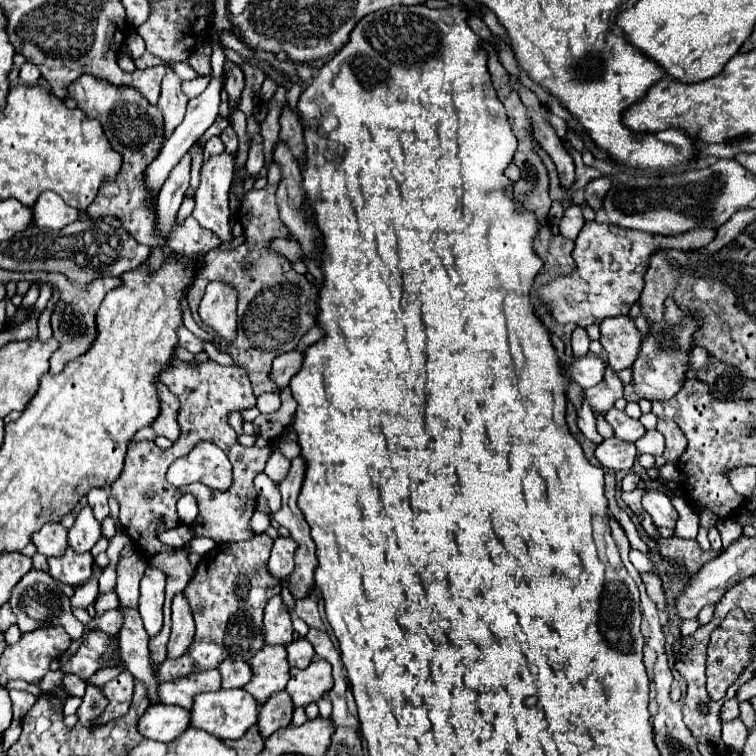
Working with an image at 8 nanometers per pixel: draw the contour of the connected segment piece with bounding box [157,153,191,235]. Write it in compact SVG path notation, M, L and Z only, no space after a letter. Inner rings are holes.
M185 153L183 159L173 167L167 181L161 187L159 193L159 205L157 205L157 217L159 217L159 229L163 235L167 235L175 223L179 205L185 197L185 191L189 189L189 175L191 171L191 155Z

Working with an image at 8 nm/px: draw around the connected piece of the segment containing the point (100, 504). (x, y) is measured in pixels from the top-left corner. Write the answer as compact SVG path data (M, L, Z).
M91 489L87 495L87 501L93 509L93 515L97 517L97 521L101 523L107 515L109 515L109 507L107 507L107 497L109 493L105 489Z

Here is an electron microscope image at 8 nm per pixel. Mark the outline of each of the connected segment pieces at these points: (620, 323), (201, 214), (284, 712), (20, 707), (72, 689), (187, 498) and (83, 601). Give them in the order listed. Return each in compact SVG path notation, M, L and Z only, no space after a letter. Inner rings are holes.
M619 315L613 319L605 319L601 325L601 345L605 349L607 363L613 371L621 371L633 365L639 347L641 333L637 331L633 319L629 315Z
M221 153L213 155L201 165L201 185L197 187L195 193L195 211L193 217L209 231L213 231L221 243L233 241L231 233L231 207L229 207L229 187L233 181L233 171L235 171L235 157L237 153Z
M285 691L273 695L267 703L261 705L257 721L259 733L267 739L277 729L287 727L291 723L291 713L293 713L293 701L289 701L289 695Z
M11 689L9 695L11 695L11 703L13 703L13 717L17 721L21 721L23 715L31 709L31 705L35 703L37 697L27 693L27 691L17 691L17 689Z
M66 674L63 678L62 683L71 695L82 697L85 694L85 681L80 677L77 677L77 675L75 674Z
M183 495L179 499L179 519L181 519L181 523L191 525L197 517L197 511L199 509L197 509L197 501L195 501L193 495Z
M90 578L89 581L75 589L75 593L70 601L72 603L72 607L77 607L77 604L79 603L81 608L87 608L88 605L95 603L97 597L98 579Z

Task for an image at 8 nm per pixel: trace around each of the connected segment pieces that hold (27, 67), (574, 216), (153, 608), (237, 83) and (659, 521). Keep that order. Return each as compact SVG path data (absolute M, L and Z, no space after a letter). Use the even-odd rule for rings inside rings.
M26 62L19 71L19 78L22 82L32 85L41 77L40 70L31 62Z
M569 203L563 211L563 219L559 223L559 233L565 237L565 239L571 239L575 241L581 227L583 227L583 213L581 213L581 205L577 203Z
M147 567L141 579L139 613L151 637L161 629L163 623L163 597L165 597L165 573L161 569Z
M227 61L225 63L225 77L227 77L225 91L227 91L229 98L229 109L235 111L239 105L239 99L241 99L241 91L243 91L243 73L235 63Z
M649 489L643 499L641 499L643 509L651 515L655 527L666 527L673 529L675 521L677 521L677 511L671 505L671 499L667 493L657 491L657 489Z

